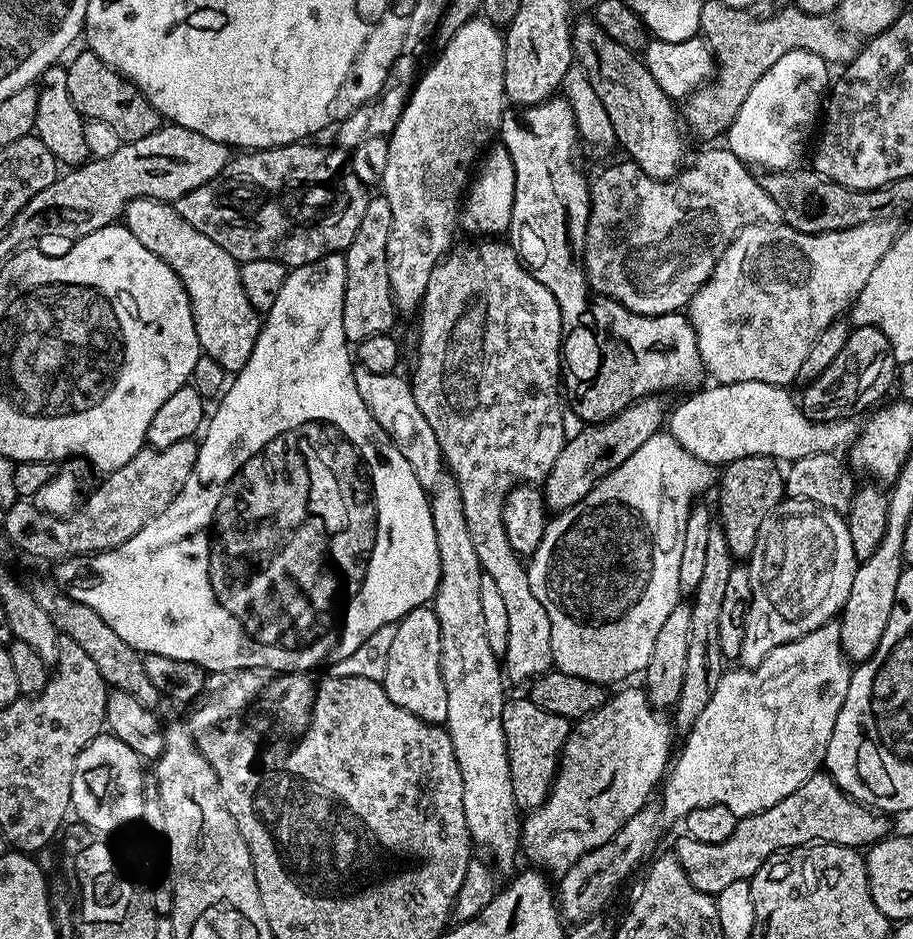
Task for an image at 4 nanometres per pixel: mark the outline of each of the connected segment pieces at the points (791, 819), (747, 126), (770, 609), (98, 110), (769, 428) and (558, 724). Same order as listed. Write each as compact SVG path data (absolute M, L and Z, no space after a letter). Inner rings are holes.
M821 770L815 772L805 784L798 786L794 794L782 798L782 802L770 806L764 812L739 817L734 834L730 834L726 842L694 842L694 838L681 835L674 854L698 890L715 894L726 890L730 882L751 881L753 874L778 852L817 842L840 844L844 848L857 850L867 849L889 835L888 820L887 815L865 808L846 795L827 771Z
M790 50L790 54L778 58L778 62L754 82L750 94L746 94L738 118L734 118L726 133L726 147L745 164L760 170L795 169L804 156L804 147L807 144L809 147L817 131L822 105L830 88L828 72L830 65L818 58L818 54L806 50Z
M803 498L781 500L762 522L758 542L750 557L748 573L752 579L752 605L746 622L746 638L742 638L739 663L745 668L757 668L770 650L835 621L844 610L846 598L850 598L850 585L854 582L857 563L854 546L850 546L848 522L841 513Z
M81 50L72 61L67 61L66 67L66 86L70 89L70 98L85 120L106 122L106 126L112 127L122 142L146 138L146 134L154 134L154 130L161 128L162 118L158 110L154 110L154 106L125 76L119 76L113 68L106 66L102 58Z
M734 382L733 384L718 384L713 383L712 388L709 386L701 387L699 390L693 391L676 409L671 409L670 415L666 420L667 431L671 432L672 437L678 441L681 446L684 447L688 452L694 454L696 458L706 462L707 464L713 466L723 466L734 462L738 458L750 458L751 456L770 456L773 460L777 462L791 462L797 460L798 458L810 458L810 454L826 454L827 452L835 452L837 454L843 453L844 451L851 449L853 442L856 437L860 434L860 429L862 427L861 421L856 418L849 418L846 420L814 420L807 412L804 411L803 407L798 403L794 397L788 393L789 389L787 387L771 384L770 382Z
M505 699L502 730L506 738L514 798L520 809L534 810L546 802L552 783L556 781L560 757L564 754L564 743L568 741L572 729L573 725L566 718L550 714L550 710L542 710L542 706L534 706L532 700Z

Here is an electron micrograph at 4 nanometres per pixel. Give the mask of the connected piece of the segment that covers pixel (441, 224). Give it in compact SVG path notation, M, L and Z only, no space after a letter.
M477 18L457 28L443 47L440 57L425 70L416 88L414 84L408 104L402 110L402 118L398 118L398 126L394 126L391 136L387 137L390 162L386 162L382 194L386 202L390 202L392 221L390 242L386 242L386 262L390 270L392 300L400 314L415 313L419 309L434 266L453 247L452 235L458 232L458 213L474 165L497 139L506 111L504 32L489 20Z

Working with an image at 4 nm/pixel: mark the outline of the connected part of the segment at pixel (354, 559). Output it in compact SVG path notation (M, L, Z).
M332 252L314 262L291 269L282 282L282 291L274 301L274 306L263 317L258 342L242 366L240 372L231 377L219 397L216 409L211 409L206 420L206 427L198 440L198 458L186 486L134 538L122 542L116 548L105 552L93 552L86 556L69 556L55 565L54 583L64 593L78 602L86 602L112 627L130 646L143 654L166 654L182 662L194 662L205 673L237 672L243 668L267 670L272 674L299 672L311 673L311 668L319 664L328 666L334 660L354 654L374 630L387 624L396 624L407 612L423 608L435 597L440 581L440 559L438 558L438 538L434 538L432 505L429 493L414 478L410 462L402 458L398 446L378 426L374 414L362 402L358 386L354 382L354 356L350 351L350 341L342 330L342 302L346 290L346 262L343 255Z

